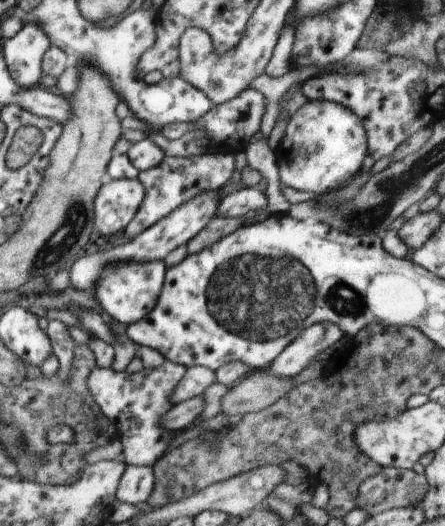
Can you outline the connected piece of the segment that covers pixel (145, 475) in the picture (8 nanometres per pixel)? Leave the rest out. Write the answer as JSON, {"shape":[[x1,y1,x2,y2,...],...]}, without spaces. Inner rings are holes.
{"shape":[[127,465,120,476,116,490,116,502,145,506,155,486,153,467]]}

